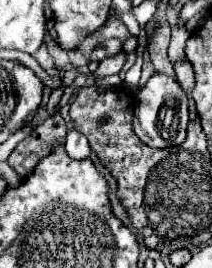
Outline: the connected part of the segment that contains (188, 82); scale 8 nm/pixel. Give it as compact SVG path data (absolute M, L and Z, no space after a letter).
M181 62L181 64L175 64L173 68L175 68L175 76L177 76L181 88L191 96L191 90L193 90L193 86L195 86L195 76L193 76L191 64Z

